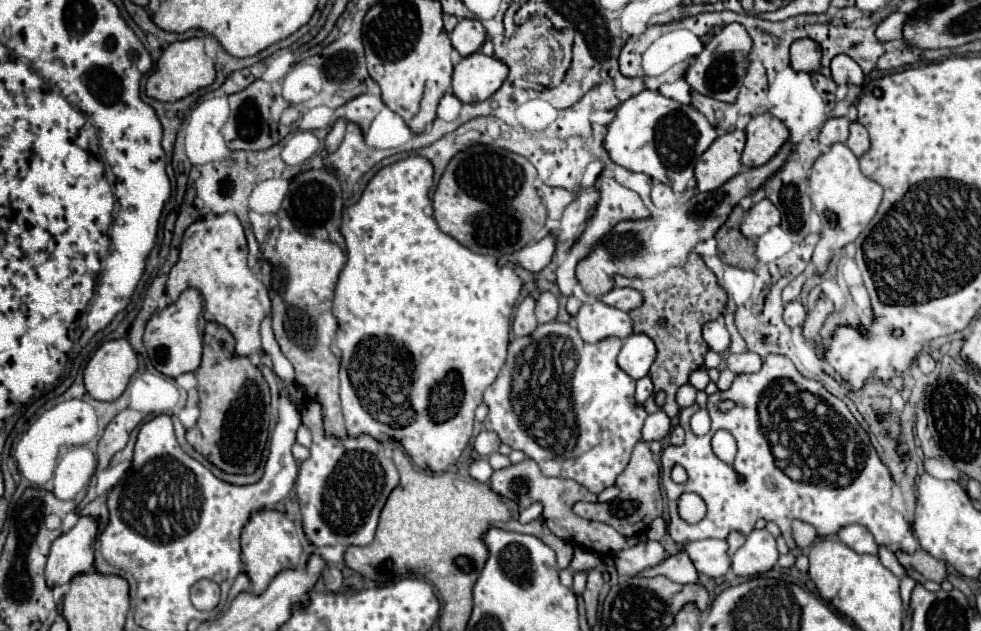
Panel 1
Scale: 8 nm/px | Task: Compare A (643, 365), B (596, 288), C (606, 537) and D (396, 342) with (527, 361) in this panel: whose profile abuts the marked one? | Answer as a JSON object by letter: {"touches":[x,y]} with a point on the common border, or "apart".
{"A":{"touches":[620,366]},"B":"apart","C":{"touches":[561,477]},"D":{"touches":[499,371]}}

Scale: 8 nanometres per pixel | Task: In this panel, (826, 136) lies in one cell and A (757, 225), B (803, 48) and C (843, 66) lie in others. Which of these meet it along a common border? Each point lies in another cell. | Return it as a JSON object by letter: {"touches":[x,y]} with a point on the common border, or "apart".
{"A":"apart","B":"apart","C":"apart"}

